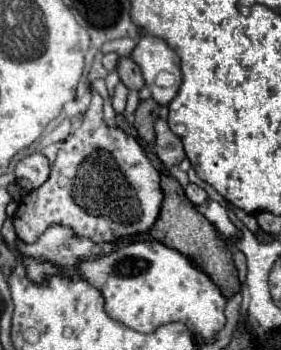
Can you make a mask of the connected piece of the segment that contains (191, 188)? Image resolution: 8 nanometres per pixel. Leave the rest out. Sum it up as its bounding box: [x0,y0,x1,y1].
[185,183,207,205]

